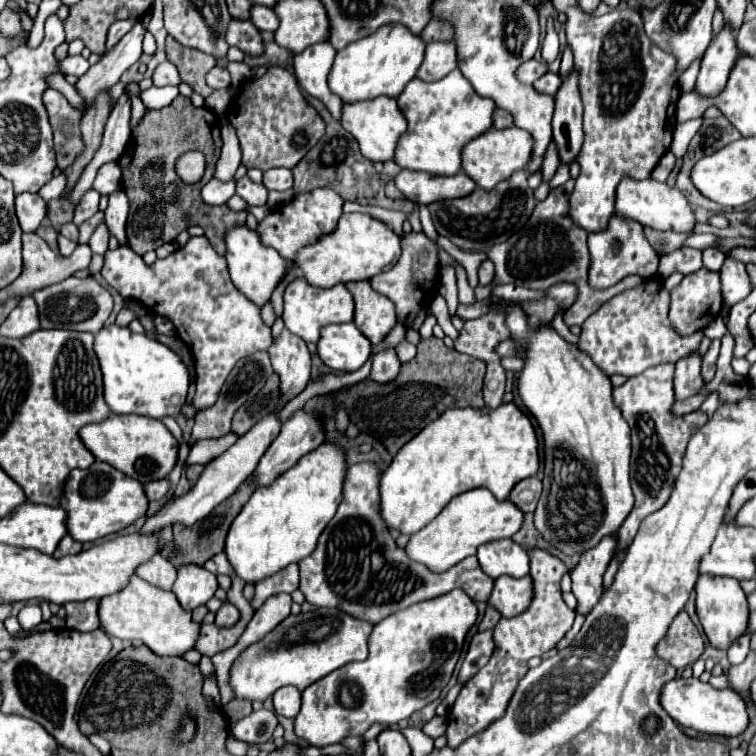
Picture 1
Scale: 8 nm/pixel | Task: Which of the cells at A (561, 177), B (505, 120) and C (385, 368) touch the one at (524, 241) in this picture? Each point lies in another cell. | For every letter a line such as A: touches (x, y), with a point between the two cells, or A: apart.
A: touches (560, 185)
B: apart
C: apart

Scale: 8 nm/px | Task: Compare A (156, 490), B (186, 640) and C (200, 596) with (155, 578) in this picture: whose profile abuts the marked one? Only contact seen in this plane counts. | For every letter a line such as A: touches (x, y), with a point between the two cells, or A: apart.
A: apart
B: touches (151, 583)
C: touches (175, 578)

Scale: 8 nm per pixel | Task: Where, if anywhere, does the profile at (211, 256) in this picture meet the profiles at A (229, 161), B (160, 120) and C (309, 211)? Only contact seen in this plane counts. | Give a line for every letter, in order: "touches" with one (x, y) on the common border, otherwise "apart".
A: apart
B: touches (213, 247)
C: apart

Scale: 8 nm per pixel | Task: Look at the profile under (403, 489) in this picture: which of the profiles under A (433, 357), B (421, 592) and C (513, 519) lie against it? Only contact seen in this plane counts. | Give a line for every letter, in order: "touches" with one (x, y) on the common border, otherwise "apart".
A: touches (436, 420)
B: touches (380, 502)
C: touches (459, 495)

